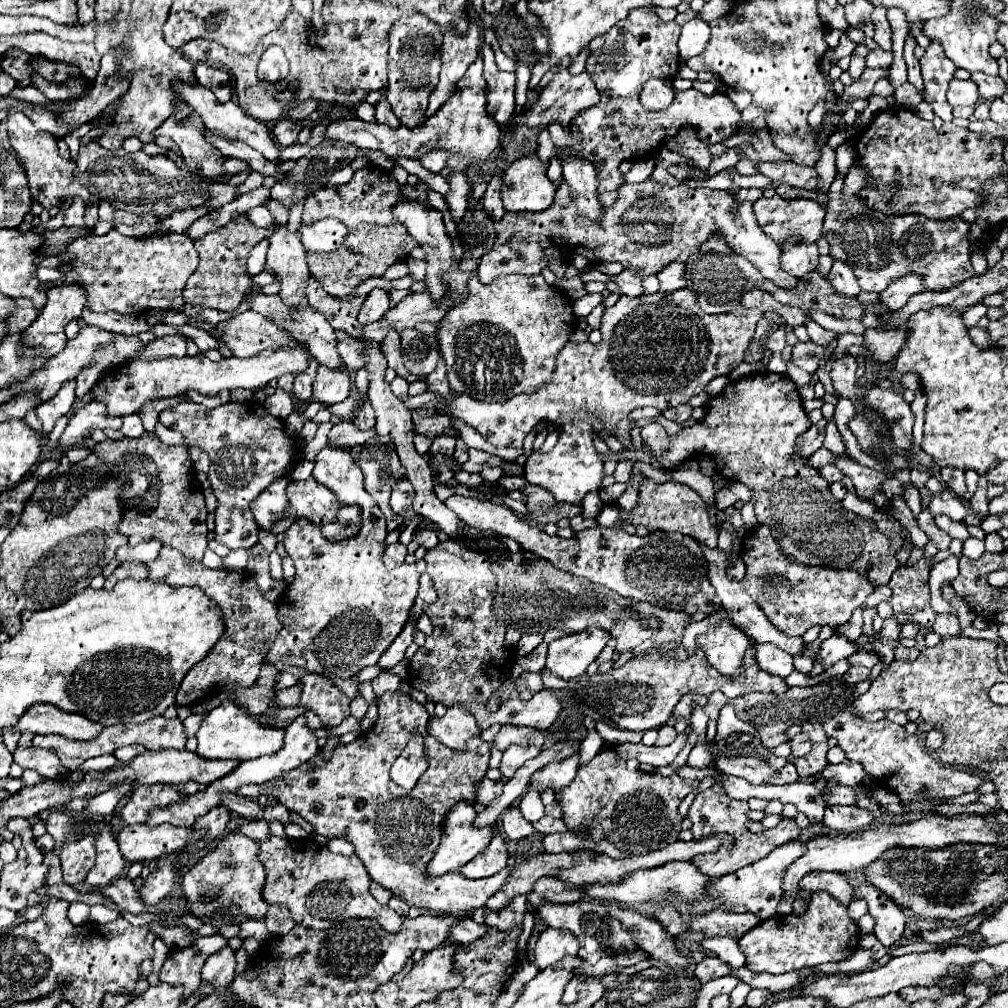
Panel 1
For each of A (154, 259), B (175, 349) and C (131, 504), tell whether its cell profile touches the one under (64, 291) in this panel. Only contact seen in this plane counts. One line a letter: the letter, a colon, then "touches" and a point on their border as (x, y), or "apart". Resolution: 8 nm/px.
A: touches (82, 287)
B: apart
C: apart

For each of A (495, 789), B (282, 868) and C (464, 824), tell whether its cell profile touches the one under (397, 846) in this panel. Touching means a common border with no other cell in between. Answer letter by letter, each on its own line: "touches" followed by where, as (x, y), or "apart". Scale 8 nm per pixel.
A: touches (476, 789)
B: touches (364, 865)
C: touches (439, 843)

